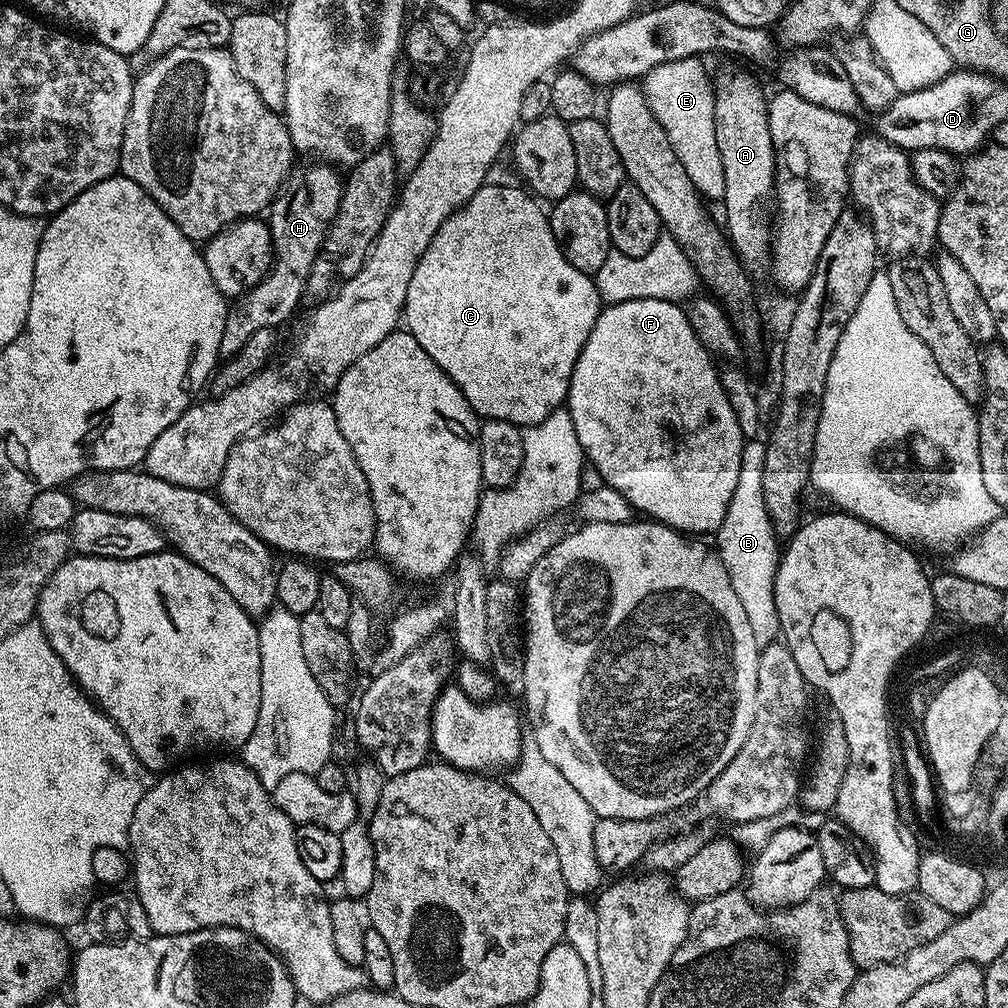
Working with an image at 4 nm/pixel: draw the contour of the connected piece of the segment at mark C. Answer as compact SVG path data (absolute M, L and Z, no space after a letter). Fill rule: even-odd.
M486 182L468 199L464 207L457 208L450 218L446 218L438 234L434 234L430 246L426 246L408 283L402 320L406 331L418 338L418 346L422 346L422 350L426 350L426 354L430 354L430 358L434 358L434 362L442 366L454 386L462 390L466 402L477 416L484 420L501 420L517 426L527 426L542 422L555 408L567 401L574 362L578 362L578 354L582 354L582 346L586 346L586 338L590 338L590 330L594 330L594 322L598 322L602 301L595 279L589 273L578 270L578 266L570 266L570 262L566 262L566 254L562 254L552 233L548 212L540 209L541 205L523 187L511 188L508 184L492 183Z

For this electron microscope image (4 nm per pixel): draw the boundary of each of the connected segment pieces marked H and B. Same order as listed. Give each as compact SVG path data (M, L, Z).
M323 162L305 164L308 165L301 172L296 170L289 175L288 179L284 181L283 188L276 193L276 199L267 209L266 223L272 235L272 268L266 274L266 278L262 278L262 282L258 282L253 288L245 288L241 296L235 297L229 303L226 326L222 329L221 357L227 358L238 354L238 350L242 350L242 346L246 346L246 342L258 330L279 329L279 324L286 323L295 314L300 299L305 299L312 267L321 255L328 226L340 208L340 199L344 193L344 180L333 165Z
M750 438L744 443L741 469L734 497L716 533L716 551L727 568L735 594L741 599L749 619L750 630L754 633L755 644L760 649L775 643L781 635L780 619L774 601L774 578L779 564L780 542L773 530L772 520L766 510L765 490L762 487L762 473L765 470L766 442L760 438Z

